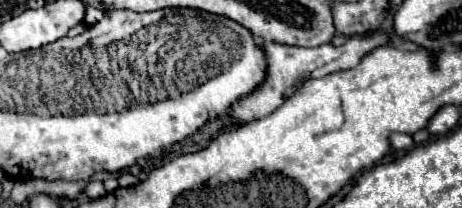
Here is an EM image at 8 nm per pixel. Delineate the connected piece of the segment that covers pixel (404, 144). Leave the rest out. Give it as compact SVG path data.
M394 132L394 134L390 134L390 146L392 146L394 150L410 150L410 148L414 146L414 140L412 140L412 136L408 136L408 134Z

